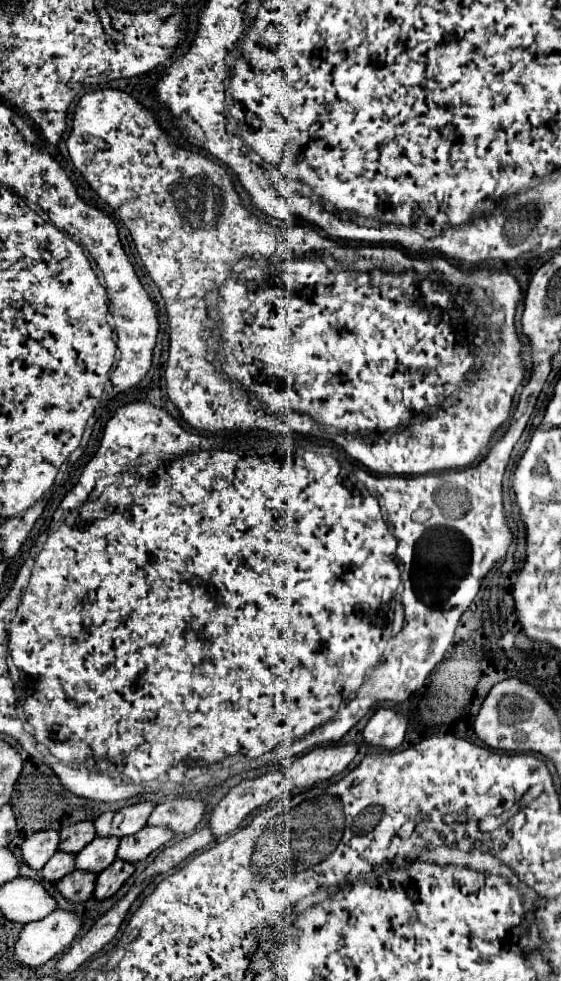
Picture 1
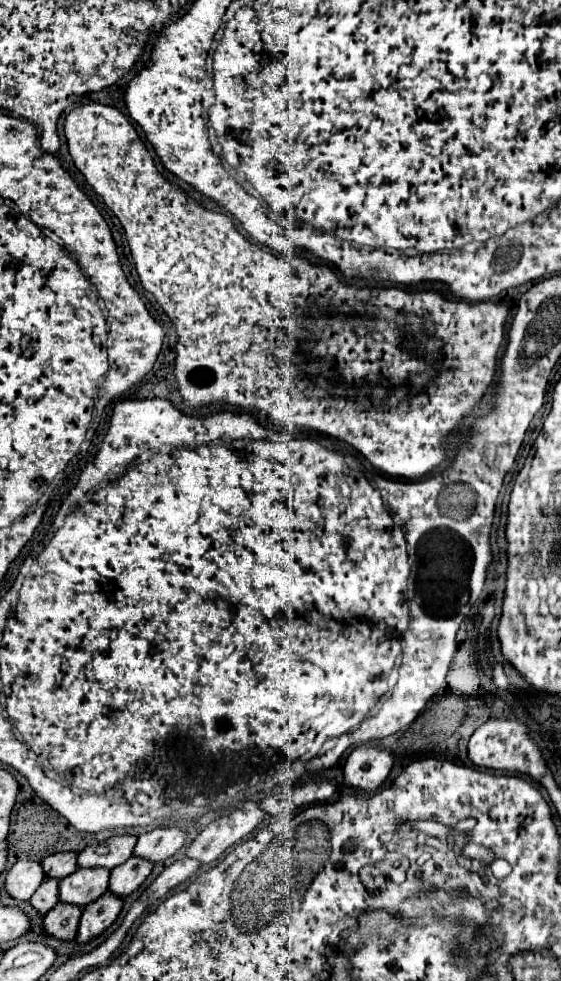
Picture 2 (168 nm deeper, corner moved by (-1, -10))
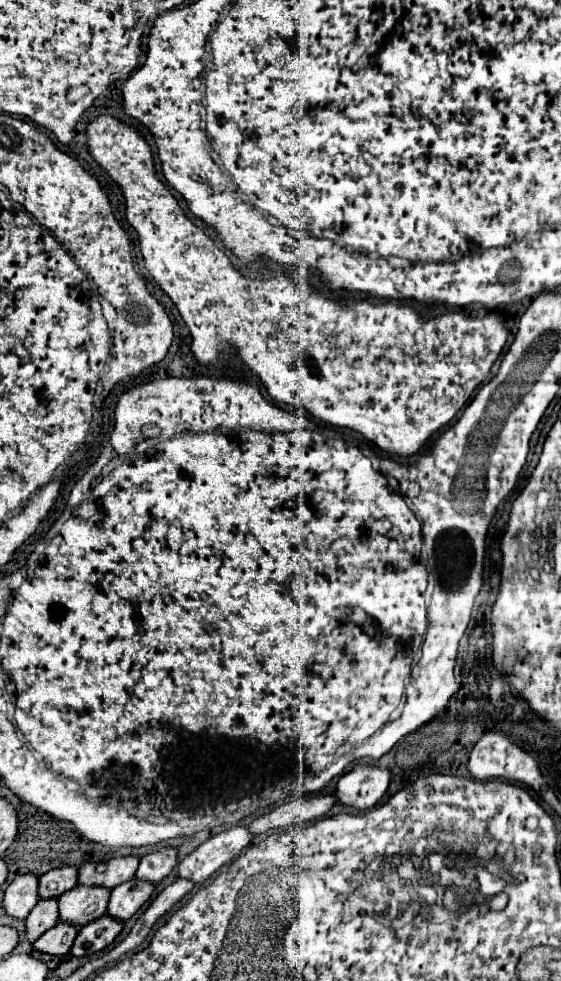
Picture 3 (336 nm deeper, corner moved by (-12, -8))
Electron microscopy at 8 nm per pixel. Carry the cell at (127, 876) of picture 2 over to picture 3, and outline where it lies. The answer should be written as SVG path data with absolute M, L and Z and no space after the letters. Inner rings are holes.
M126 881L124 885L118 885L110 893L108 901L108 915L112 915L118 921L128 921L152 895L154 887L150 883L142 881Z

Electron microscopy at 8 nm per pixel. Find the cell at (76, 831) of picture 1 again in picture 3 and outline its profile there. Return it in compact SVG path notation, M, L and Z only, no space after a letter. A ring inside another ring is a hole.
M60 867L60 869L52 869L46 875L42 875L38 879L38 899L56 899L62 893L74 889L78 885L76 881L76 867Z

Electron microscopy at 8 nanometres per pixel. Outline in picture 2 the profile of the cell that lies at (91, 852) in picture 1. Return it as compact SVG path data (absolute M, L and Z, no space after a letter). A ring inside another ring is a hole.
M79 867L75 873L61 879L59 901L85 907L99 895L103 895L107 891L107 885L109 885L109 871Z

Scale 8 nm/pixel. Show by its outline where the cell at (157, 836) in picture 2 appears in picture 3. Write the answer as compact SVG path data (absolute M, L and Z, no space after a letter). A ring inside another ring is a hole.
M164 847L164 849L154 851L150 855L144 855L140 859L140 867L136 871L136 879L144 881L144 883L158 885L174 869L176 863L178 863L176 849Z

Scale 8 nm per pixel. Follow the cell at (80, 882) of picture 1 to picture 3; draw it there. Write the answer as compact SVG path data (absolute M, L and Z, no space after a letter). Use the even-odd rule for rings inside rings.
M58 923L56 927L48 929L44 933L44 937L40 937L36 943L34 943L34 949L40 951L40 953L46 953L46 955L66 955L74 943L74 937L76 937L78 929L72 927L72 925L64 925L64 923Z

